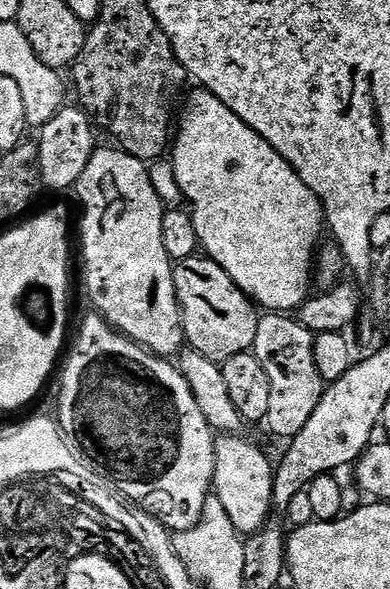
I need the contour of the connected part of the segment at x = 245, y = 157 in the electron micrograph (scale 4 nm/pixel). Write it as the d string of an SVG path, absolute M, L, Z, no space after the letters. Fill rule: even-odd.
M203 88L197 89L197 91L197 94L188 102L188 111L185 112L184 119L181 122L179 119L178 129L174 134L176 147L171 147L170 161L177 177L178 188L184 193L185 203L190 207L194 228L198 232L198 240L203 253L213 262L217 262L228 273L230 280L234 280L236 287L247 298L252 299L257 307L265 306L263 309L268 312L299 311L310 297L308 285L311 287L314 282L314 259L317 257L318 247L322 242L320 233L325 233L326 230L324 205L318 200L318 196L314 196L314 192L310 192L310 188L306 188L304 181L296 175L295 168L266 139L258 136L258 132L254 132L254 128L250 128L237 114L230 112L230 108L226 108L226 104L222 104L222 100L215 98L210 91Z

